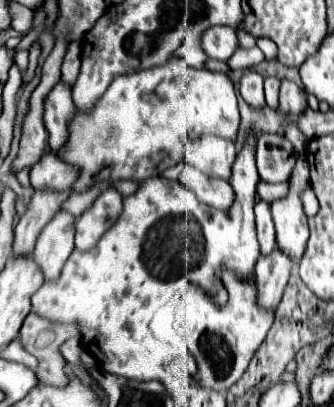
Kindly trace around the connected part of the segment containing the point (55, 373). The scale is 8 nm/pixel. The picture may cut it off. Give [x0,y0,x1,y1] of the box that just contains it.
[20,313,80,387]

